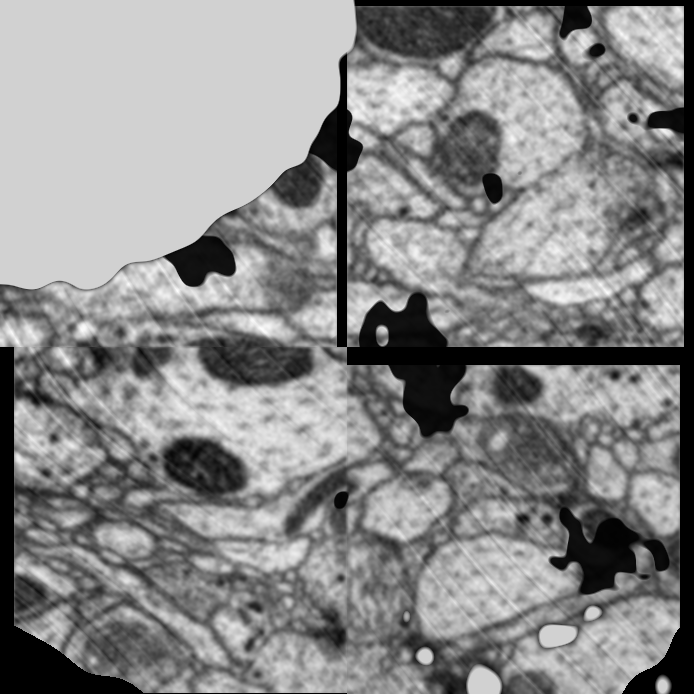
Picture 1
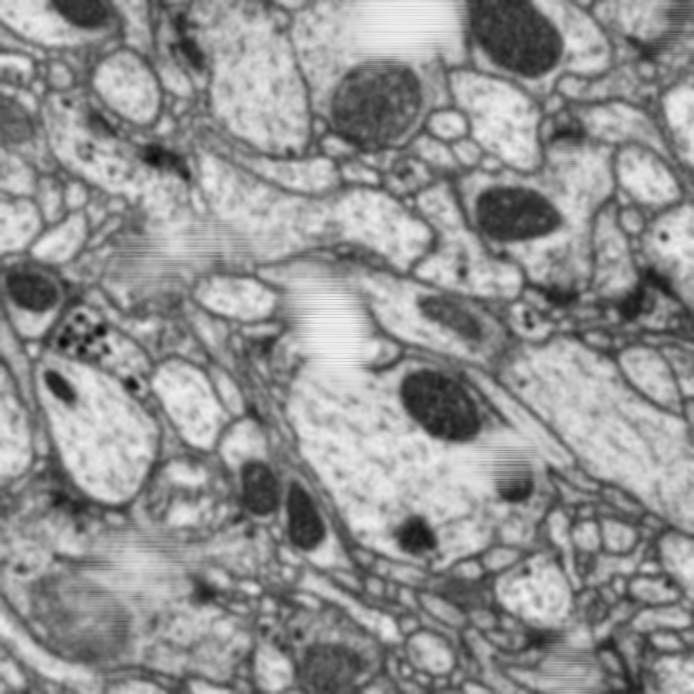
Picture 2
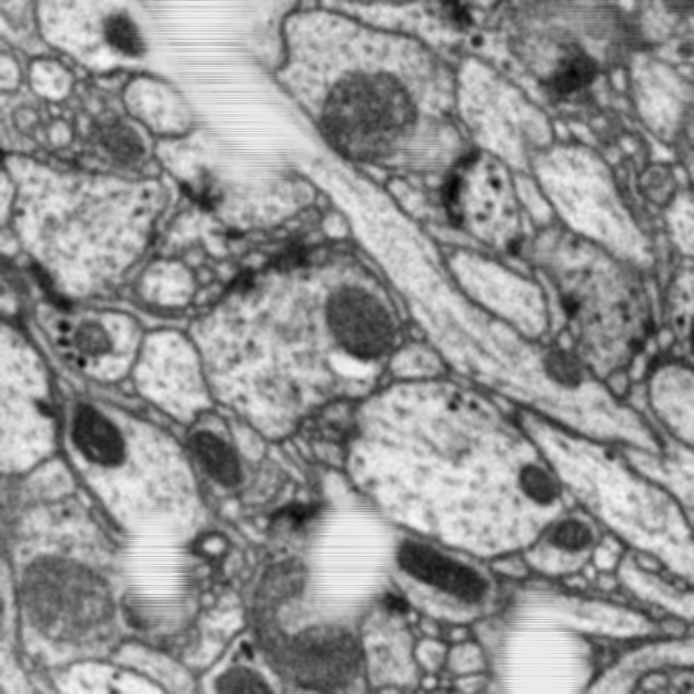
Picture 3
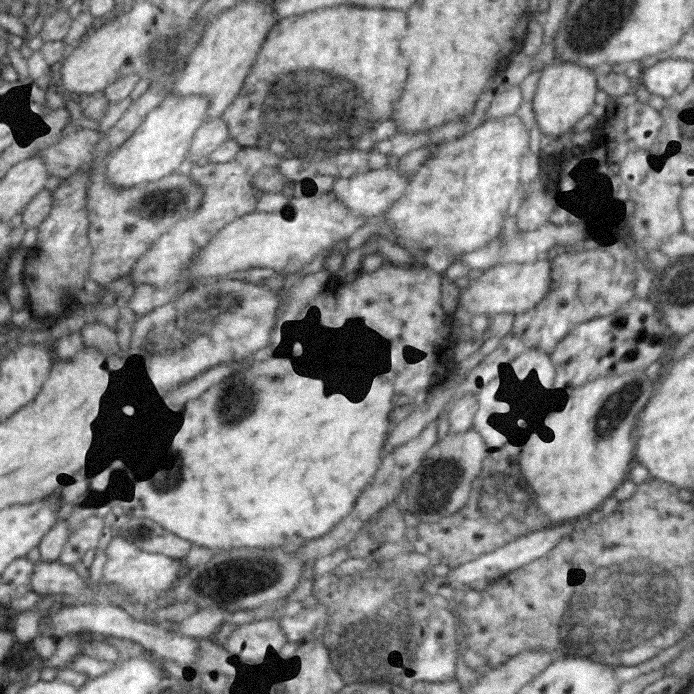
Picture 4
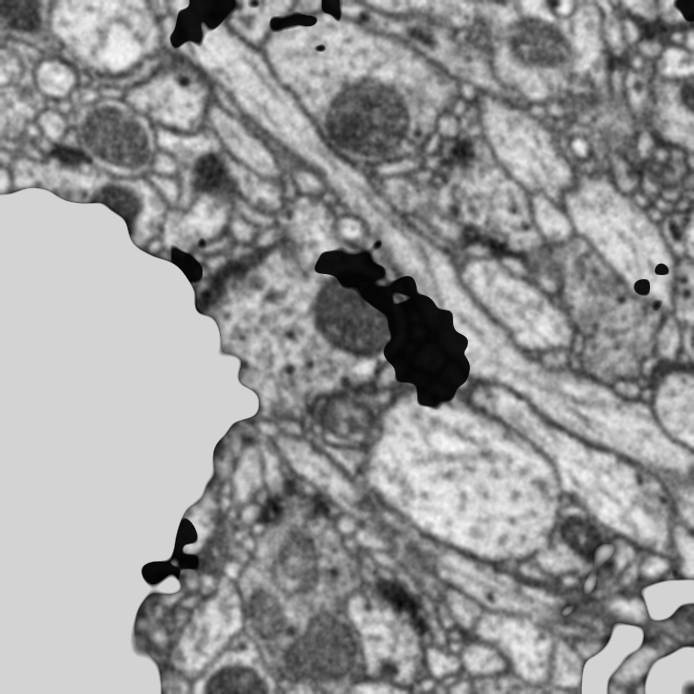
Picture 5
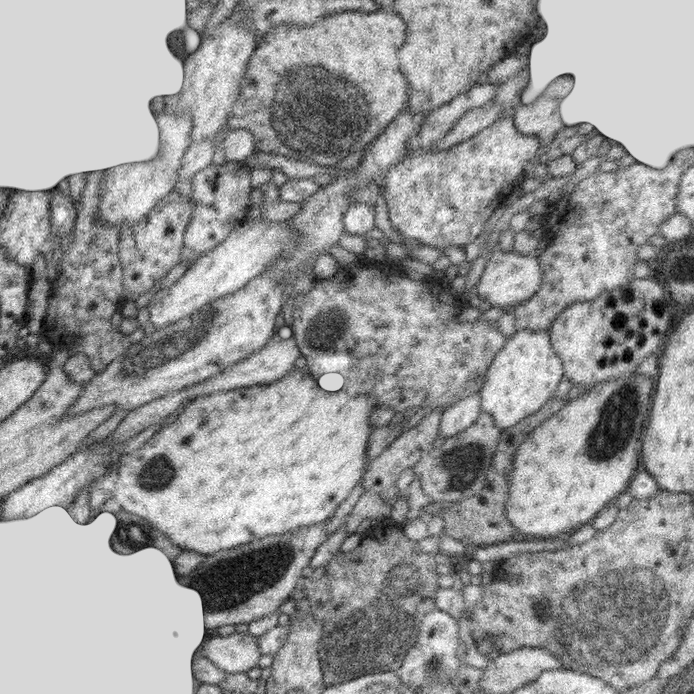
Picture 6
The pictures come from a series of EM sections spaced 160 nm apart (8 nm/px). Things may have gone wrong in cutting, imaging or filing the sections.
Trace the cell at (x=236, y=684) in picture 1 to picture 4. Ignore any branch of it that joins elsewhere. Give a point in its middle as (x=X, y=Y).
(x=500, y=684)

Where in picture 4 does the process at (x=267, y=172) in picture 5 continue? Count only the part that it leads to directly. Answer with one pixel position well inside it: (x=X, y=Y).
(x=637, y=11)

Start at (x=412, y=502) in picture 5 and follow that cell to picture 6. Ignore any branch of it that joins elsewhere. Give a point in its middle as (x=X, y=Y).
(x=253, y=464)

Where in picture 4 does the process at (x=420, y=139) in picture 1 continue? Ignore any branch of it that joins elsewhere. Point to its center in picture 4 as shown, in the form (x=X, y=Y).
(x=213, y=133)

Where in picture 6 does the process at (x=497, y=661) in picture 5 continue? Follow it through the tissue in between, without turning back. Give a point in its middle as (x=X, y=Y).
(x=240, y=653)

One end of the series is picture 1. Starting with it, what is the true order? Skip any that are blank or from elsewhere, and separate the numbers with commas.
1, 2, 4, 6, 3, 5

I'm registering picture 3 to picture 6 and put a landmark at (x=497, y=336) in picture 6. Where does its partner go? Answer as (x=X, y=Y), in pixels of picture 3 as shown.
(x=198, y=338)

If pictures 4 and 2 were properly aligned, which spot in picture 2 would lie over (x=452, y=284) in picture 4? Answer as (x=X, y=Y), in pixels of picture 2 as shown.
(x=252, y=281)

